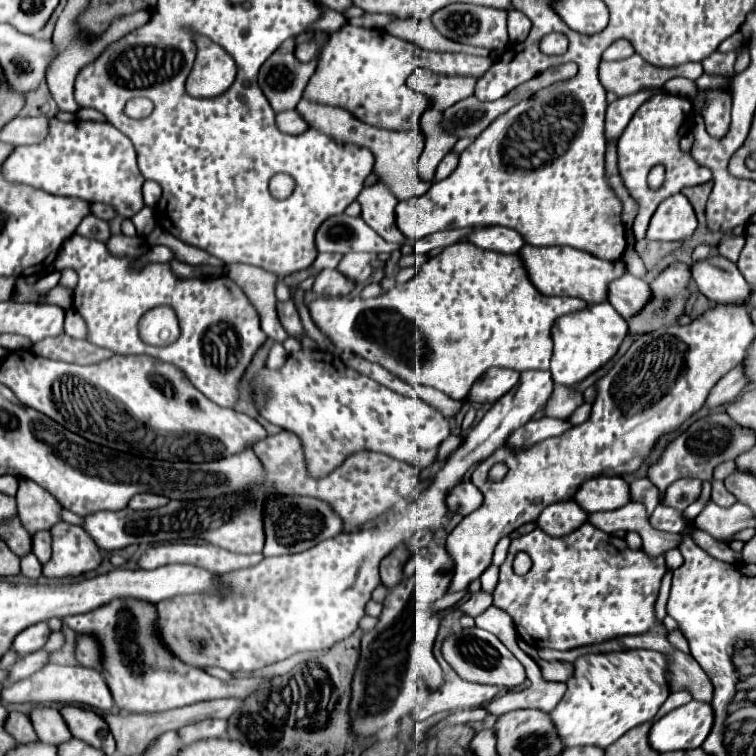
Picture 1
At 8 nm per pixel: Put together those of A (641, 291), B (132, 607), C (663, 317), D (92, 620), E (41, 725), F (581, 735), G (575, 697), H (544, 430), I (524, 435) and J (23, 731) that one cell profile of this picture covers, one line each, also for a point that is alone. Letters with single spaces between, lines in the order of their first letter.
A
B D
C
E
F G
H I
J

